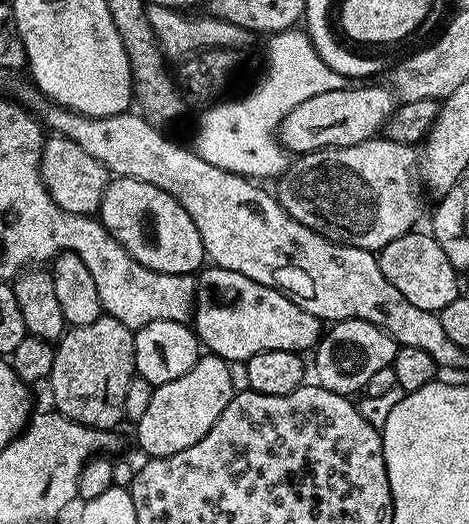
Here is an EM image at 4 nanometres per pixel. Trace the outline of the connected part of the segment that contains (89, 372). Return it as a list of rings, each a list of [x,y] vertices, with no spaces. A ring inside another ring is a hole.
[[[102,315],[99,319],[95,319],[95,323],[87,323],[70,328],[60,341],[56,342],[54,355],[54,365],[51,367],[50,375],[47,380],[47,386],[53,392],[53,401],[56,412],[62,413],[65,417],[70,417],[72,421],[78,421],[81,425],[90,425],[93,429],[116,430],[117,424],[122,424],[125,412],[123,411],[123,399],[127,399],[127,387],[131,387],[131,379],[135,376],[133,364],[135,363],[135,347],[133,346],[134,330],[128,329],[123,323],[119,323],[119,319]]]

